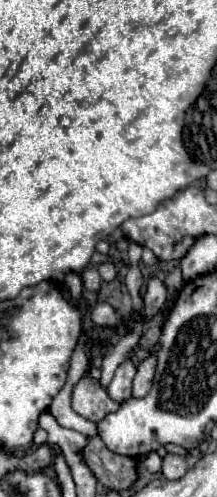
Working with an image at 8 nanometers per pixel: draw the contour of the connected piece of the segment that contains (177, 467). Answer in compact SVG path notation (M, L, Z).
M167 454L163 458L163 476L167 480L179 480L189 470L189 462L185 456L179 454Z

